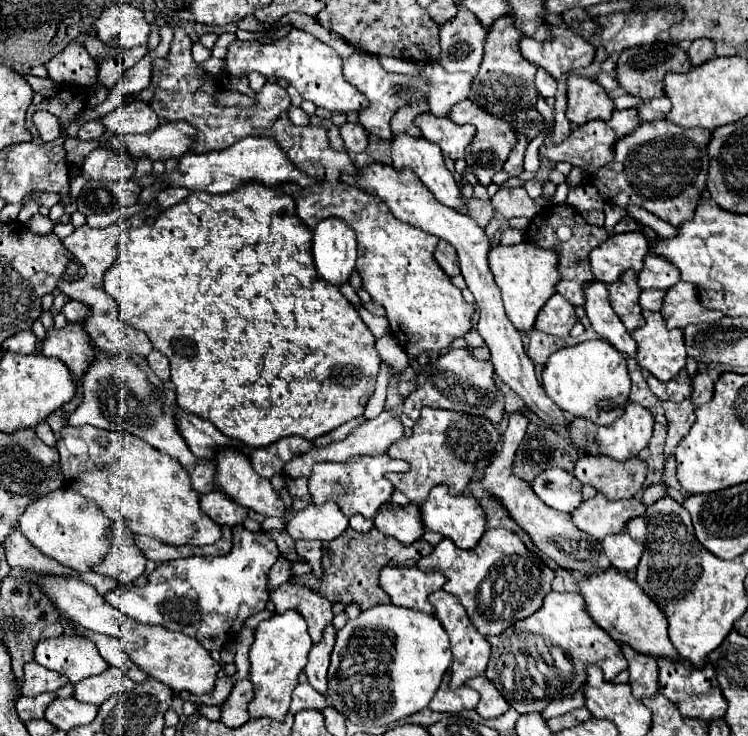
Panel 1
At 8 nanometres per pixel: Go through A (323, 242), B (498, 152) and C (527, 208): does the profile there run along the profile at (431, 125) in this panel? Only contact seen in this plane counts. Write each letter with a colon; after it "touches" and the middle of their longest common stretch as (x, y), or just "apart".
A: apart
B: touches (464, 124)
C: apart

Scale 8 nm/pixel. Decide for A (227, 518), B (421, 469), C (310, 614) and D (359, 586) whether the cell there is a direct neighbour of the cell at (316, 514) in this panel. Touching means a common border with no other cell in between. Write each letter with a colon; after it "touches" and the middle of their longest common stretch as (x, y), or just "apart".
A: apart
B: apart
C: apart
D: touches (335, 538)

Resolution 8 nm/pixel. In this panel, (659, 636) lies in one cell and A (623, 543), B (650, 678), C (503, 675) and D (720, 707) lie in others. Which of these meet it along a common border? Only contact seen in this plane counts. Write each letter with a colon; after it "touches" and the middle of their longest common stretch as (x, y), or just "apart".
A: touches (620, 570)
B: touches (638, 651)
C: touches (596, 621)
D: touches (669, 658)

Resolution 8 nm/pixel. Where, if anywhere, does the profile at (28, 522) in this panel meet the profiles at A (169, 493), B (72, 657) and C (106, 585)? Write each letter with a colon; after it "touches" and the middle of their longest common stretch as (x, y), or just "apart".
A: touches (92, 500)
B: apart
C: touches (86, 571)

